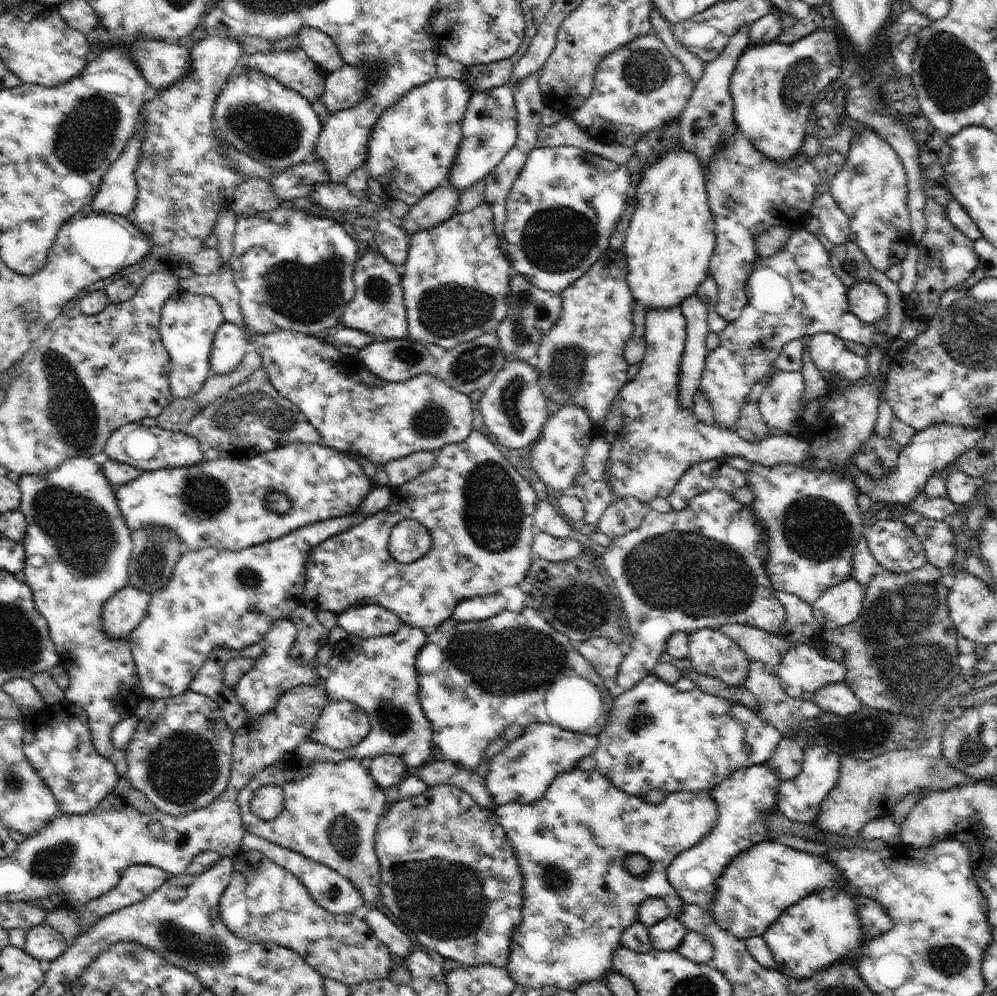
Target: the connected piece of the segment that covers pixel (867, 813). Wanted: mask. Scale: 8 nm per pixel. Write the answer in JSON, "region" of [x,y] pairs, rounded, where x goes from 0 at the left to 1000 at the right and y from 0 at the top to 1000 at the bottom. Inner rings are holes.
{"region":[[[918,752],[893,754],[870,764],[844,759],[839,787],[823,805],[817,828],[824,835],[855,841],[863,838],[864,833],[875,822],[895,818],[898,807],[910,797],[925,794],[929,799],[935,794],[979,784],[976,780],[958,772],[945,757],[942,761],[926,759]]]}

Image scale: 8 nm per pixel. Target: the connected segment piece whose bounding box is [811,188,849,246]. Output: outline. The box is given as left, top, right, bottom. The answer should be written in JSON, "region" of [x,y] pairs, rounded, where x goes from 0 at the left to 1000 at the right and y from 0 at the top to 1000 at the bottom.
{"region":[[[825,189],[823,196],[816,202],[813,217],[823,223],[824,233],[837,247],[847,245],[852,241],[852,219],[840,206],[835,194]]]}

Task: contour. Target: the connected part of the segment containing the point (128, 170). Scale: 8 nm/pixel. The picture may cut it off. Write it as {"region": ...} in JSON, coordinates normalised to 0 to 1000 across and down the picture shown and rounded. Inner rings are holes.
{"region":[[[140,110],[137,133],[128,142],[120,159],[116,160],[116,163],[104,176],[100,189],[89,207],[96,215],[113,215],[126,218],[134,211],[138,195],[134,174],[144,139],[144,121]]]}

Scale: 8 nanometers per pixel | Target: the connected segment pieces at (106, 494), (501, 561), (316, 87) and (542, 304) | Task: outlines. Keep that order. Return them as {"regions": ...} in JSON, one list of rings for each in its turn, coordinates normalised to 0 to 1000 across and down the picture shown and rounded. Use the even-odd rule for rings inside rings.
{"regions":[[[[92,459],[66,461],[45,479],[24,477],[17,487],[21,492],[20,512],[28,524],[24,540],[25,567],[20,579],[31,590],[36,612],[48,623],[51,642],[62,668],[69,679],[65,693],[66,706],[83,711],[89,719],[92,745],[107,762],[114,755],[111,744],[113,731],[133,716],[146,701],[137,676],[128,642],[110,643],[103,632],[101,619],[104,605],[129,586],[129,564],[133,551],[131,532],[119,514],[116,490],[110,486],[102,467]]],[[[475,433],[469,437],[467,442],[459,446],[450,446],[442,450],[441,455],[437,459],[436,467],[422,477],[419,477],[415,482],[409,483],[400,489],[392,489],[393,502],[385,512],[370,518],[361,526],[350,530],[348,533],[340,537],[333,537],[331,540],[318,546],[308,556],[308,561],[304,562],[306,567],[306,590],[303,594],[302,603],[313,614],[333,614],[340,617],[347,614],[349,611],[361,609],[363,607],[379,607],[387,612],[393,613],[401,622],[416,632],[439,631],[447,621],[452,620],[452,616],[459,606],[464,602],[469,602],[475,599],[486,599],[499,595],[506,588],[518,588],[525,580],[532,567],[534,559],[532,558],[535,539],[537,537],[535,530],[535,514],[541,500],[536,491],[530,486],[530,483],[514,468],[514,465],[502,454],[502,451],[494,447],[485,436],[481,433]],[[405,521],[415,521],[423,525],[432,536],[433,548],[429,554],[420,560],[417,564],[405,566],[403,564],[394,564],[394,559],[390,555],[390,538],[394,530]]],[[[303,49],[255,53],[243,59],[239,68],[231,73],[230,80],[239,75],[241,70],[247,69],[257,69],[276,78],[281,84],[300,92],[312,103],[322,97],[326,89],[327,76]]],[[[515,275],[511,288],[513,289],[509,297],[511,310],[497,331],[501,346],[506,352],[507,358],[508,355],[513,353],[517,360],[535,362],[542,347],[542,342],[559,324],[565,303],[560,294],[541,290],[524,276]]]]}

